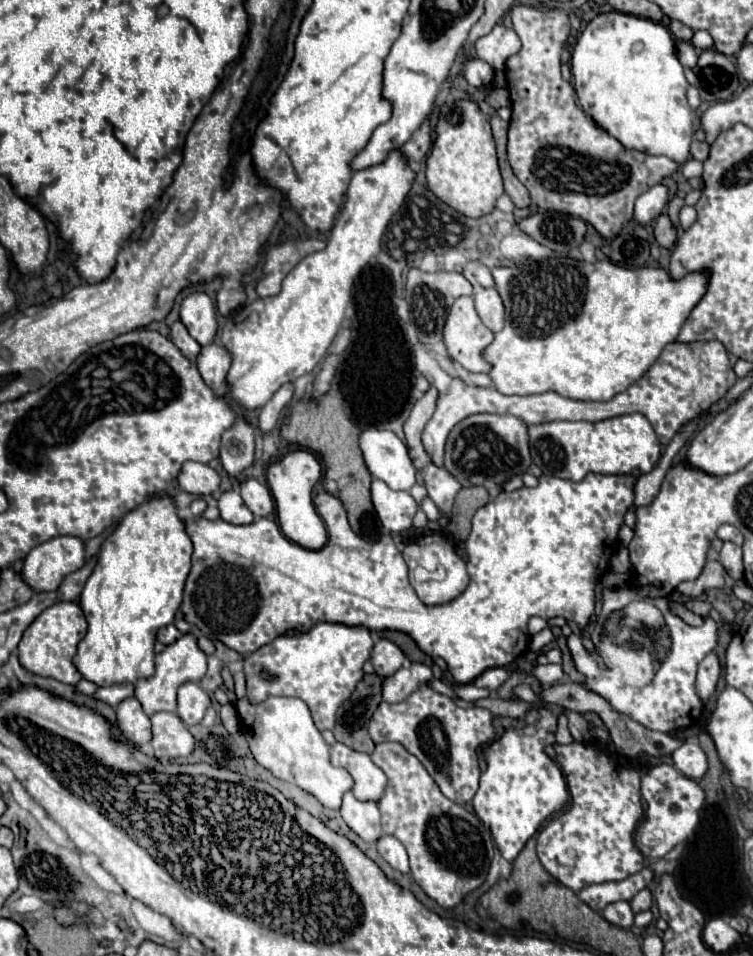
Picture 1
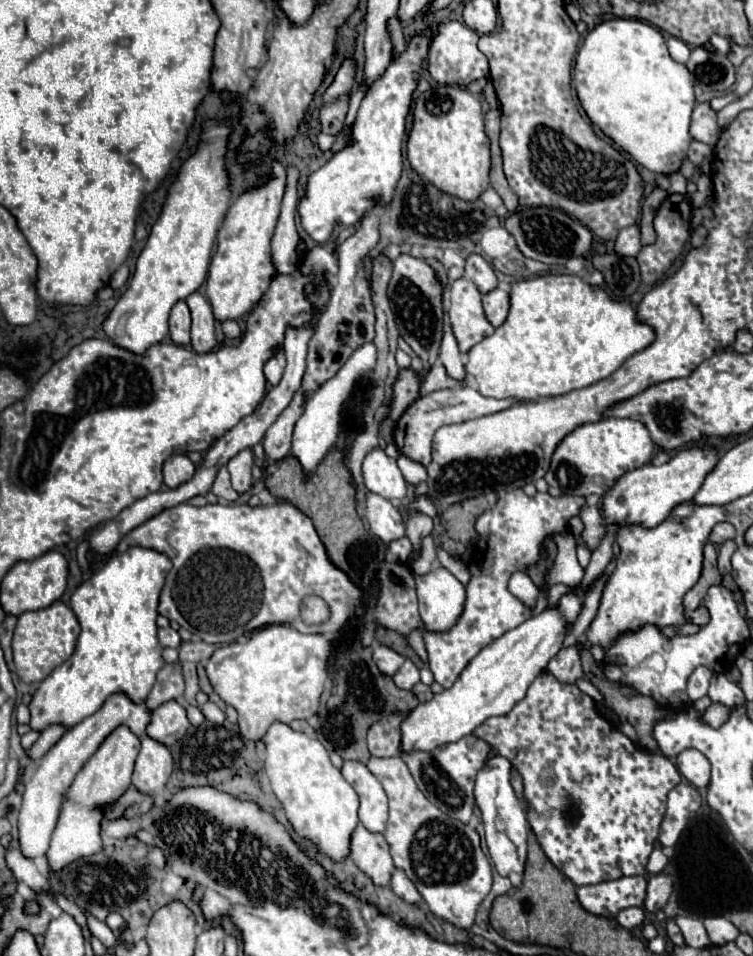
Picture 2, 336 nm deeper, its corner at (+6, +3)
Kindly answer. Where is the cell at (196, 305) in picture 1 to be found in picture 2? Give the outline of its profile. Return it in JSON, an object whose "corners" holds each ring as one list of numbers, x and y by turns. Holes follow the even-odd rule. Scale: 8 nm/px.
{"corners":[[179,300,171,314,169,314,169,334,171,334,171,340,175,344,181,344,181,346,189,346,189,328,191,328,191,314,189,314,189,308,183,300]]}

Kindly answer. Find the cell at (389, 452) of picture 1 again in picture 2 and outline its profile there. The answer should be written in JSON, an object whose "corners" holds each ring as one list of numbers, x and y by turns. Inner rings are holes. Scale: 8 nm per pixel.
{"corners":[[383,448,371,450,363,460,363,476,369,492,375,492,387,500,401,500,407,494,407,482,393,458]]}

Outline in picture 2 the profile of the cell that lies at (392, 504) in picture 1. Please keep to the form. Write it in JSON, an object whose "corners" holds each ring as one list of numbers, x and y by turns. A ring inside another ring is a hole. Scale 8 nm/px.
{"corners":[[371,492,367,494,365,518,369,522,369,530,383,542,393,542,405,536,405,526,399,510,383,496]]}

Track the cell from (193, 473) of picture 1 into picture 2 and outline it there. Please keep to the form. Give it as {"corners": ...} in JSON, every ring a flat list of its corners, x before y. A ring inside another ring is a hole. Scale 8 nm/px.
{"corners":[[185,454,171,456,163,464,163,482,169,488,177,488,183,482,187,482,193,476,193,472,195,472,195,466,193,466,193,462]]}

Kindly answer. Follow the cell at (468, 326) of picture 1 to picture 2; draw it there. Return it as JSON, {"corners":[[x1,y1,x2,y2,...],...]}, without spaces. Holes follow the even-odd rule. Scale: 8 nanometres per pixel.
{"corners":[[459,278,449,290,449,318,461,352,469,352,477,342,493,332,481,306,481,294,467,278]]}

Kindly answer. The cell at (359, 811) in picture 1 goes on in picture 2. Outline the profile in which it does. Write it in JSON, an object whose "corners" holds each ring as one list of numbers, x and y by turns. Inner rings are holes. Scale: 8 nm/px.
{"corners":[[359,824,351,838,351,858,375,886,389,886,395,866,381,834,371,834,363,824]]}

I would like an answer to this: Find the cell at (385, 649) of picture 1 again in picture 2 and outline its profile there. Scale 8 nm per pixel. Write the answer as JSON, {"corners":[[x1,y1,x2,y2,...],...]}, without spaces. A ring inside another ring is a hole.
{"corners":[[375,644,373,658,375,658,379,670,383,674,387,674,387,676,393,676,401,668,401,664,405,662,405,658,401,654,397,654,395,650,391,650,391,648,383,646,383,644]]}

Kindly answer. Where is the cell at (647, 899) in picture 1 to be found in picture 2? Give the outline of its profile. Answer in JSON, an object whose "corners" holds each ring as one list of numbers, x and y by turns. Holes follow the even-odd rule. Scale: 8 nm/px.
{"corners":[[655,874,647,884,647,898,643,908,647,912,661,910,673,892,673,880,667,874]]}

